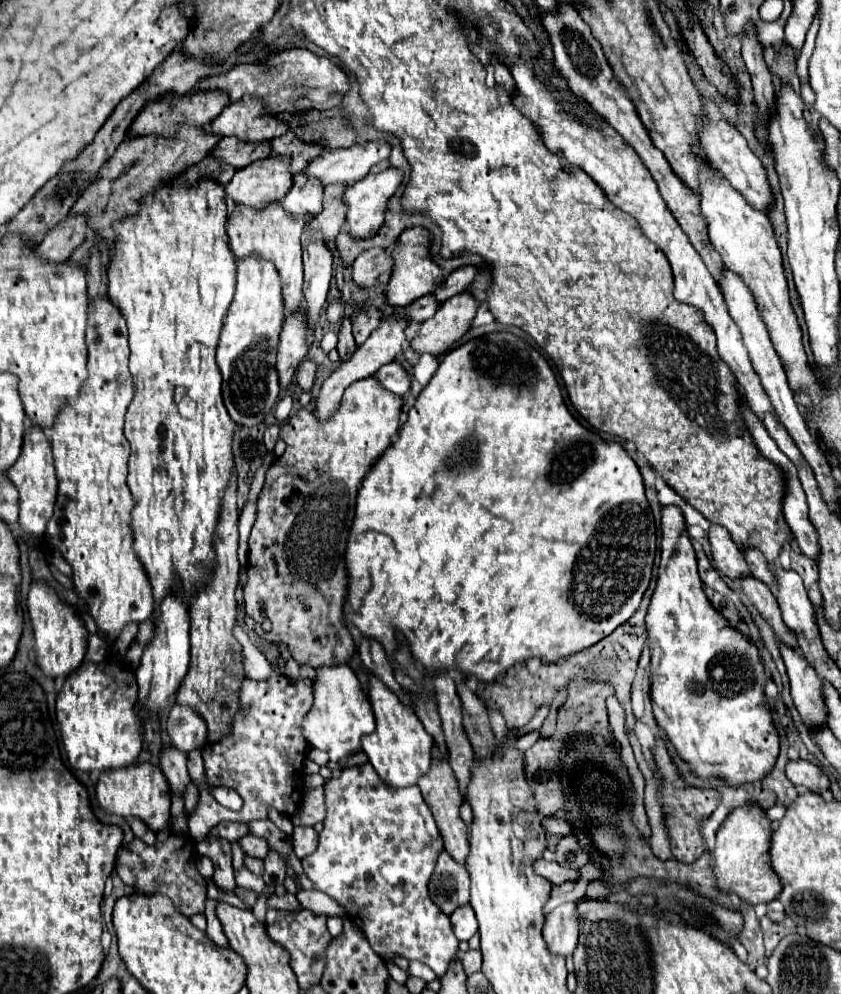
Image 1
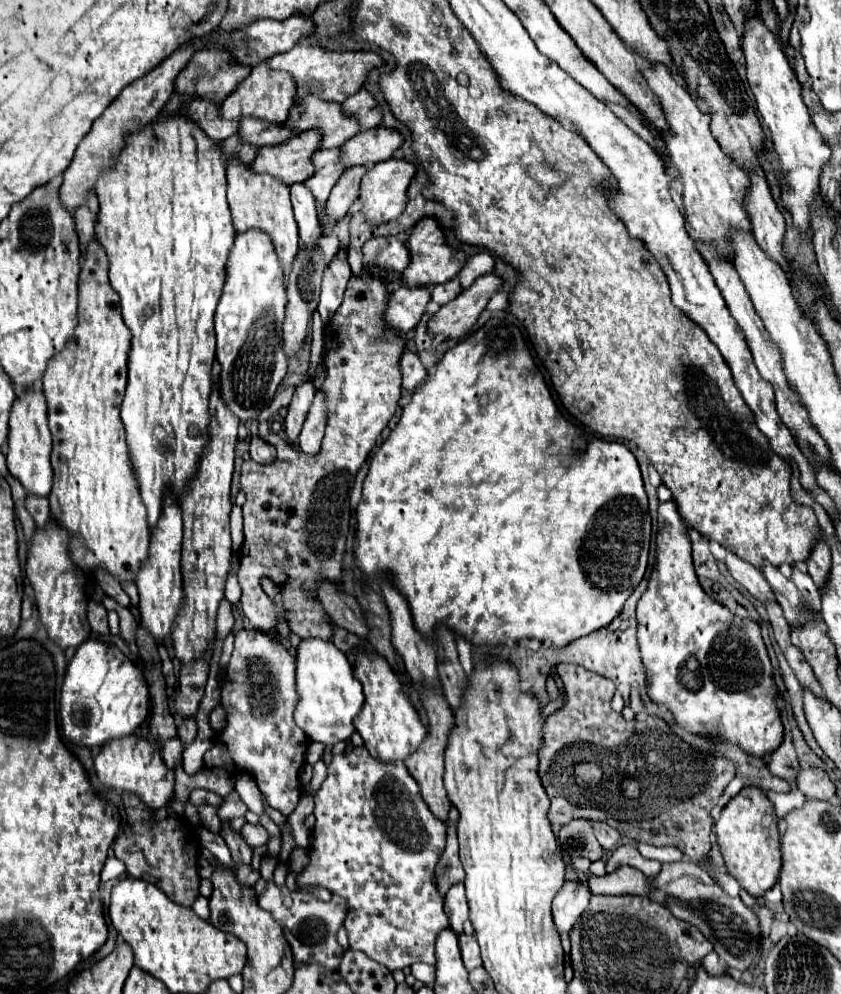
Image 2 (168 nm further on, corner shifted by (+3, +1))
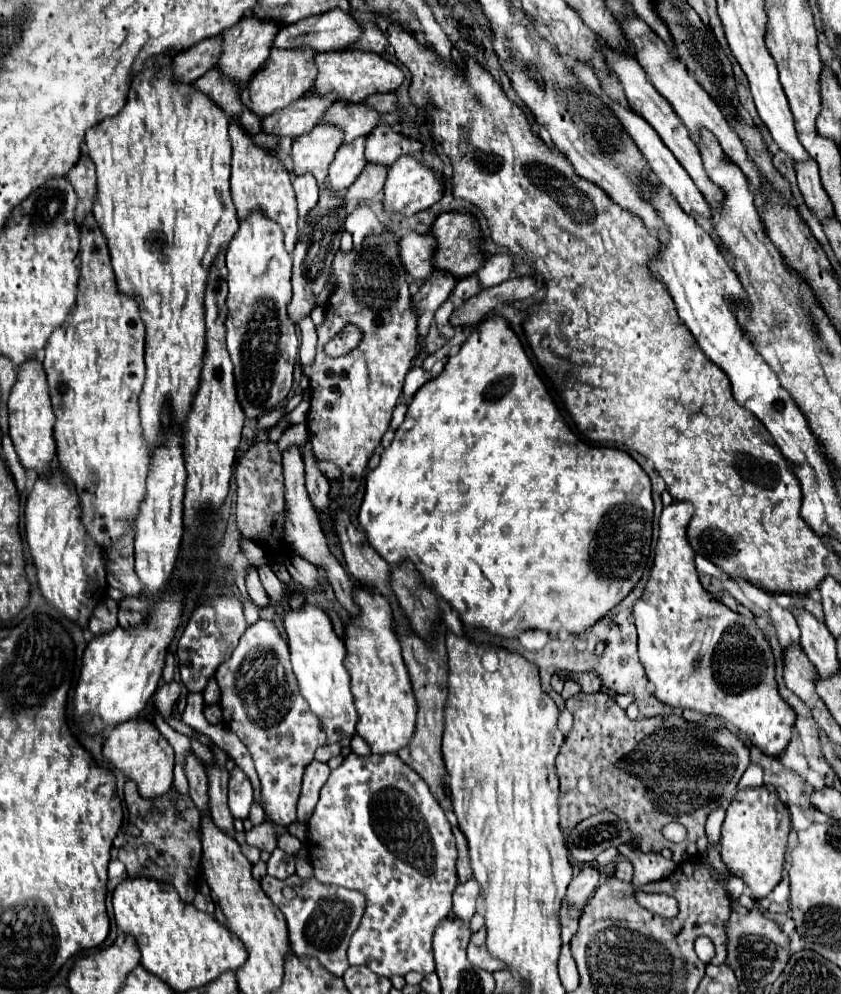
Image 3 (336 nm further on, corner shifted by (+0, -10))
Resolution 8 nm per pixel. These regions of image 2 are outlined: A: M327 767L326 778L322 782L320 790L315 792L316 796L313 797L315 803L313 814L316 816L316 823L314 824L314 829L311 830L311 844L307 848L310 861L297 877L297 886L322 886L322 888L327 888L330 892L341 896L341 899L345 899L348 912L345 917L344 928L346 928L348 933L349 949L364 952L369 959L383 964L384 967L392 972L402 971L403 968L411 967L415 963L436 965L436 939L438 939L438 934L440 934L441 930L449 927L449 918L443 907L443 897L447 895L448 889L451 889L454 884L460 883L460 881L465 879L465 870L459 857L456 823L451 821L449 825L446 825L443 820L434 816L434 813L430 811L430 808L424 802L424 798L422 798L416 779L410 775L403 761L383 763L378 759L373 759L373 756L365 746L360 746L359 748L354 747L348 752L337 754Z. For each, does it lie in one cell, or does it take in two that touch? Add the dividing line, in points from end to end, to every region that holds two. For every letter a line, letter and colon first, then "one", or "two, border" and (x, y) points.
A: two, border (447, 825), (444, 849), (438, 856), (433, 869), (436, 890), (442, 897)

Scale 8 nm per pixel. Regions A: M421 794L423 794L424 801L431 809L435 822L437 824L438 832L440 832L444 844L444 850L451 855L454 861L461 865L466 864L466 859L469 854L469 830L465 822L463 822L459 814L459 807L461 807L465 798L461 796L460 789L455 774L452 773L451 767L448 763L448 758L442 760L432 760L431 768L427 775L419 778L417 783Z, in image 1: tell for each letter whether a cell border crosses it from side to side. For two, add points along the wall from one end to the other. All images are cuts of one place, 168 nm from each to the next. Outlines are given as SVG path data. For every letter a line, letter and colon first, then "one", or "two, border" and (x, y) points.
A: one

